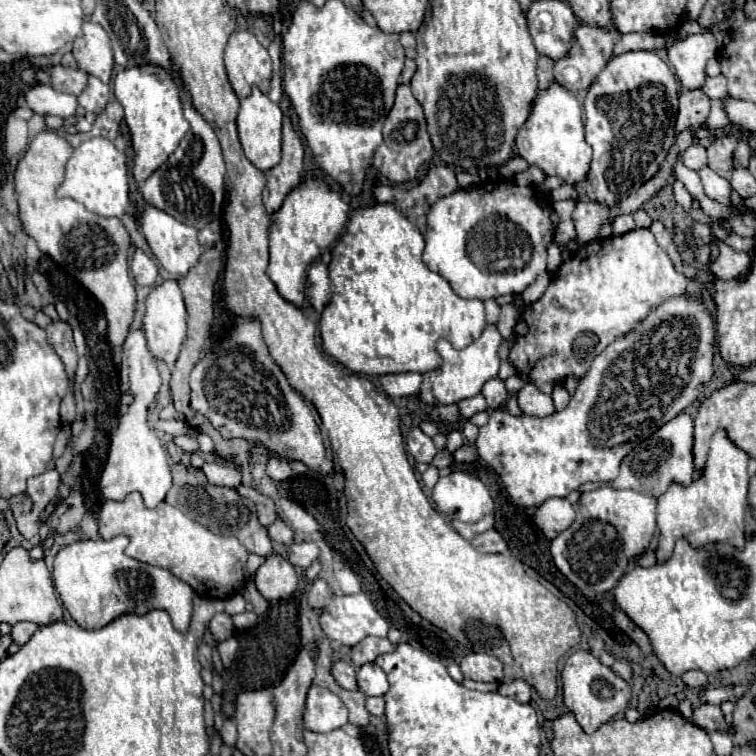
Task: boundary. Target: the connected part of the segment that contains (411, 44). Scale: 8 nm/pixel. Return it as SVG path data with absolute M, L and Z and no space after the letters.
M402 32L400 42L402 42L404 50L406 50L406 56L414 58L416 56L416 38L414 38L414 34L412 32Z

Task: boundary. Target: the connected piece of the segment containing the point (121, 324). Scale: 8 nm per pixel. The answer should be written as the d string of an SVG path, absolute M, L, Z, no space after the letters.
M44 130L32 140L30 148L18 160L14 174L18 216L26 234L38 242L38 248L80 280L104 306L108 341L112 347L122 349L136 306L136 292L128 276L130 236L120 218L96 216L76 200L56 196L60 180L64 178L64 166L72 152L72 144L54 130Z

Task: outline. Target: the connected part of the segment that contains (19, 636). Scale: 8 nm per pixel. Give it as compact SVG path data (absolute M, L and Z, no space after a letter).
M18 622L18 624L12 626L12 640L14 640L18 646L22 646L22 644L28 642L28 638L30 638L38 628L40 628L40 626L34 624L34 622Z

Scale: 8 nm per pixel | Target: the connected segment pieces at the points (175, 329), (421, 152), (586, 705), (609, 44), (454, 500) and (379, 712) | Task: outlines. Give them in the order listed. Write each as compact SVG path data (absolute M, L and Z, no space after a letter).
M174 278L164 280L158 288L152 290L152 294L146 300L146 314L144 314L144 330L148 338L148 350L156 360L166 362L172 366L178 358L180 346L186 338L186 308L184 298L178 288L178 282Z
M408 84L398 86L396 102L386 116L382 136L384 136L384 142L374 152L374 166L382 172L384 178L388 178L394 184L414 180L418 176L418 172L424 168L424 164L432 160L434 148L432 148L432 142L430 142L430 136L426 130L424 112L422 112L420 104L416 102L416 98L412 96Z
M576 650L566 658L562 668L562 694L564 706L568 708L568 712L574 714L586 734L592 734L596 728L610 722L616 714L624 712L630 702L628 682L616 676L608 666L600 664L598 658L584 650Z
M582 24L576 30L572 54L558 60L554 78L570 92L584 92L612 56L614 32Z
M452 472L440 478L432 490L432 500L436 502L438 510L450 518L460 522L476 522L474 530L478 534L495 526L494 515L490 514L494 508L492 496L488 488L472 474Z
M368 696L366 698L366 710L372 716L384 716L384 700L376 698L376 696Z

